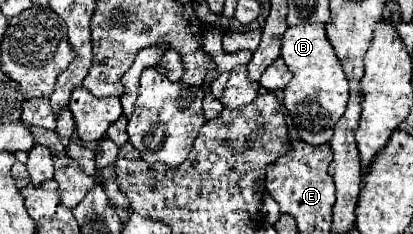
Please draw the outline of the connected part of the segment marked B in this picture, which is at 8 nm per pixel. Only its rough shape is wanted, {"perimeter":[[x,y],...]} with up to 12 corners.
{"perimeter":[[325,25],[283,35],[283,89],[299,137],[329,143],[349,87]]}

